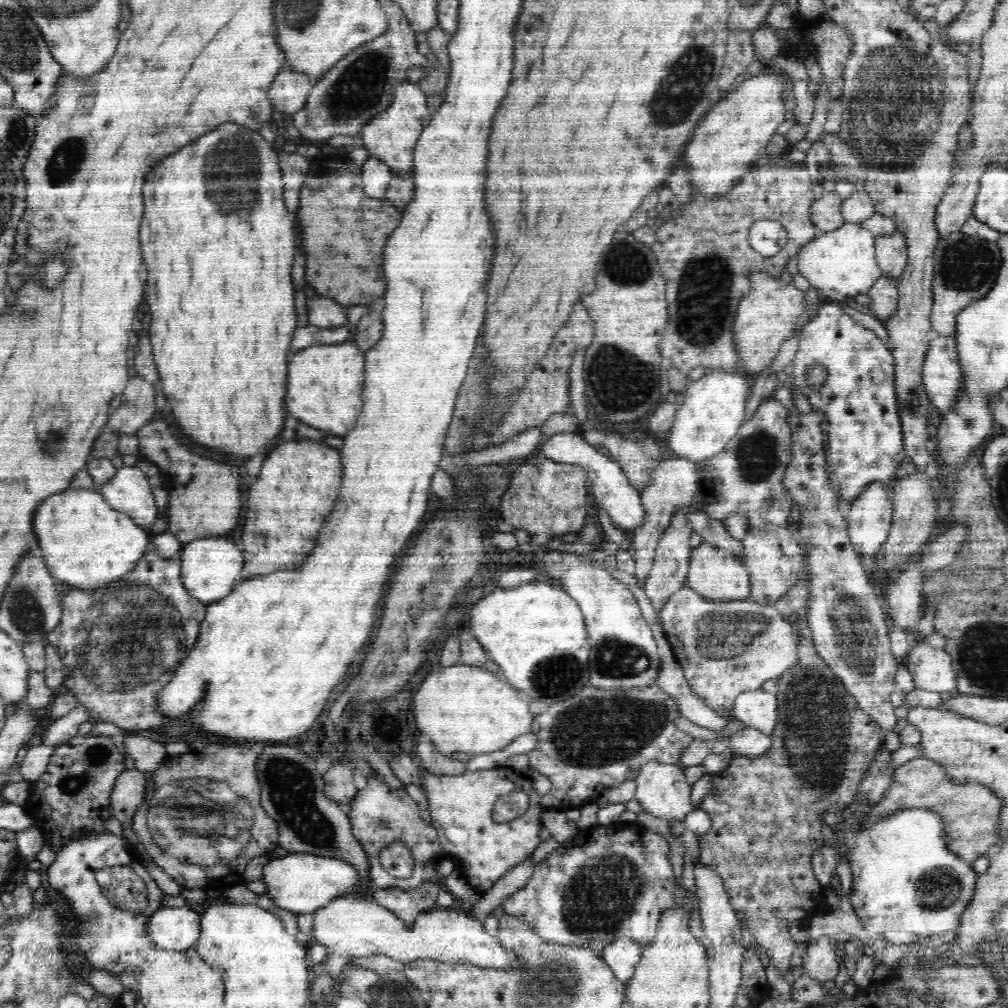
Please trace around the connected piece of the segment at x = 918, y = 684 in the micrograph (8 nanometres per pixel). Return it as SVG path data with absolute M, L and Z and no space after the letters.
M915 634L913 635L914 645L907 654L908 660L906 660L906 668L909 670L910 676L914 681L915 688L937 693L952 692L952 690L957 688L957 684L951 656L948 655L944 649L931 648L931 646L926 643L926 638L916 640Z

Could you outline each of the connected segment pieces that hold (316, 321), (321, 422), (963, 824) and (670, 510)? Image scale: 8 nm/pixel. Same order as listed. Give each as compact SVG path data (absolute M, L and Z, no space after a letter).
M314 295L307 299L307 320L318 328L339 327L347 323L347 312L335 300Z
M354 342L323 344L310 346L306 350L299 350L294 354L290 368L288 368L288 392L286 392L286 408L290 416L302 420L308 426L328 430L333 435L342 437L355 424L360 410L362 410L362 390L365 380L365 353Z
M922 757L906 761L893 774L893 783L887 793L867 812L863 826L912 808L935 812L946 824L947 847L962 860L974 863L979 856L989 856L1002 842L999 834L999 812L1003 802L983 784L966 782L956 784L945 773L944 767L929 758Z
M675 457L664 460L655 469L652 469L649 483L642 489L640 500L645 510L643 523L635 528L632 549L635 560L635 577L640 587L644 587L646 578L650 574L655 552L660 537L670 526L674 512L680 506L690 506L692 499L700 494L699 472L697 464L687 458Z

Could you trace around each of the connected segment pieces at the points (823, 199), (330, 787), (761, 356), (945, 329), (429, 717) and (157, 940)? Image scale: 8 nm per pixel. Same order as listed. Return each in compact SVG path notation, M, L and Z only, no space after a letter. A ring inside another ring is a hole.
M826 191L810 207L810 218L820 232L832 232L845 223L841 213L843 198L835 191Z
M346 762L336 764L322 778L324 778L324 792L334 802L350 804L354 800L357 790L354 787L354 774L349 764Z
M752 272L750 286L738 305L731 327L739 366L741 370L754 376L772 364L778 356L782 342L792 334L798 317L806 310L806 301L804 291L800 291L793 283L786 284L780 278L772 278L765 272Z
M960 230L940 238L934 250L934 272L932 281L933 307L931 330L939 336L952 336L956 330L956 317L970 303L984 298L996 282L1001 267L998 242L980 239Z
M468 665L444 667L442 670L440 670L440 672L432 672L432 674L430 674L430 676L424 680L422 688L420 688L420 690L416 692L416 696L414 696L414 706L416 706L416 708L414 708L414 712L416 712L416 724L418 724L418 730L430 738L433 747L435 750L438 750L440 754L446 754L450 756L451 754L454 754L454 752L464 752L464 754L469 755L490 754L492 752L498 752L498 750L506 748L510 742L516 740L516 738L520 737L521 735L531 733L531 725L535 716L530 713L530 707L528 707L529 700L526 698L526 696L524 696L524 700L520 700L518 696L520 696L522 692L518 691L518 694L516 694L514 690L517 689L512 688L512 685L508 686L504 678L498 678L497 676L494 676L494 674L492 674L485 667L478 668Z
M190 904L184 907L161 907L147 920L150 941L154 943L156 950L172 949L182 951L195 946L199 938L200 915L191 909Z

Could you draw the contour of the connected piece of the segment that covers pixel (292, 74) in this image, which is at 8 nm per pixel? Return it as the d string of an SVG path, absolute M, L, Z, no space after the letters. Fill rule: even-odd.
M285 66L273 79L268 88L268 100L276 115L291 115L306 106L313 83L307 74Z

